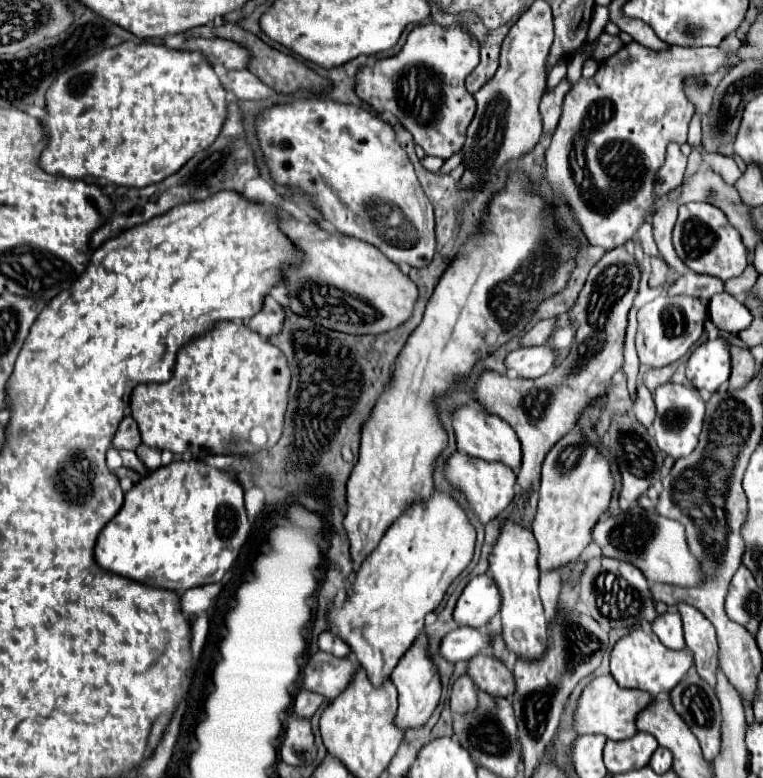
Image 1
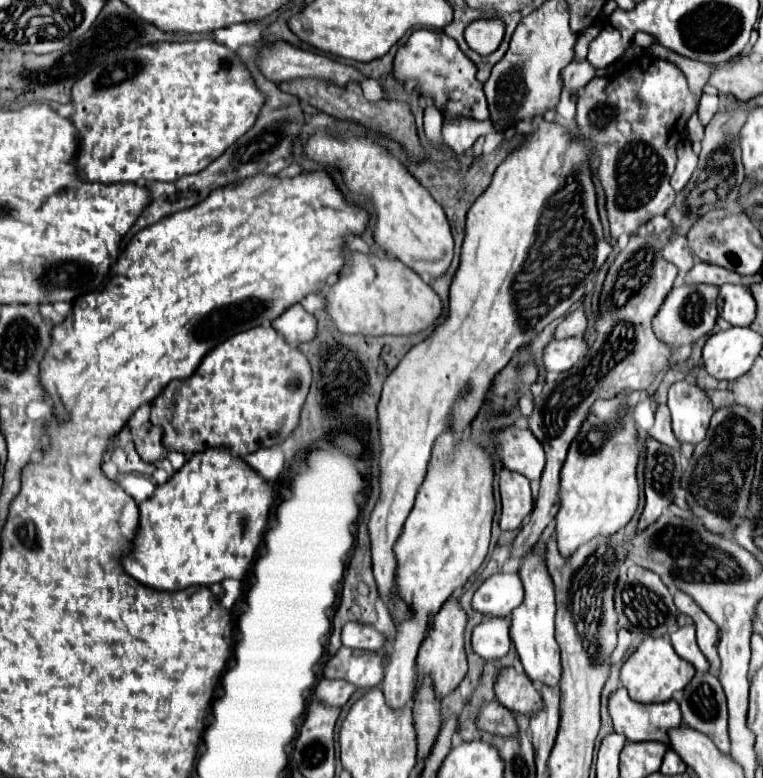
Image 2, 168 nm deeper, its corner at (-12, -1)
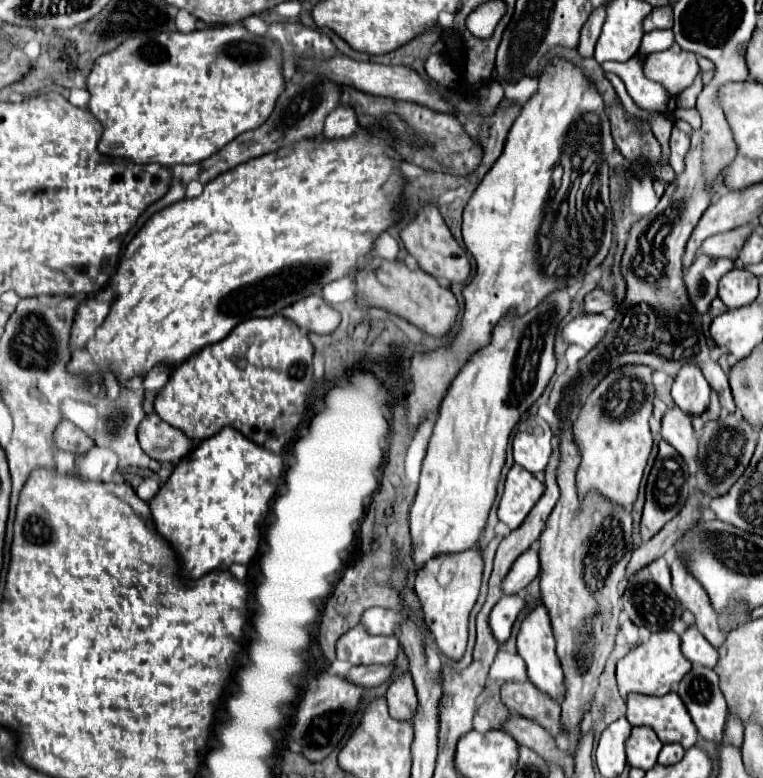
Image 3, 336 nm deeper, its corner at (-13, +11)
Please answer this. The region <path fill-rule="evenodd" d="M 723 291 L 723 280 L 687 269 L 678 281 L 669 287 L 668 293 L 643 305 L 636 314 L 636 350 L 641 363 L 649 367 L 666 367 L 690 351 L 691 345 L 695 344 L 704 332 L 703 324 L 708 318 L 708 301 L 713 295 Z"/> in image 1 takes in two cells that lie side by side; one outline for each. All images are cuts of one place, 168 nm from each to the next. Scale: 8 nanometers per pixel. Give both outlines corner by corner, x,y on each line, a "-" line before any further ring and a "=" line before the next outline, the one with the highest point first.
686,270
668,289
668,295
689,295
697,297
708,304
711,297
724,291
724,281
711,275
695,273
692,270
=
666,293
643,305
636,315
638,358
641,359
641,363
645,363
649,367
666,367
669,363
675,363
679,357
683,357
687,351
690,351
691,345
700,339
699,337
704,332
703,324
708,318
708,308
697,297
669,296

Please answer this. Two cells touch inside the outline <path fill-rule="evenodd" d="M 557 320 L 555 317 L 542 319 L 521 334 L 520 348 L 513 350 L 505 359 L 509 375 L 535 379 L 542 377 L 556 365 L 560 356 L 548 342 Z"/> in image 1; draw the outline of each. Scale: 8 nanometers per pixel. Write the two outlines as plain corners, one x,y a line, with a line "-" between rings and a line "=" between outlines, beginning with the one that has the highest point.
557,318
542,319
538,323
533,324
526,332
521,334
522,341
520,346
531,347
548,344
555,329
=
549,344
520,346
507,355
505,366
511,376
535,379
550,371
559,357

